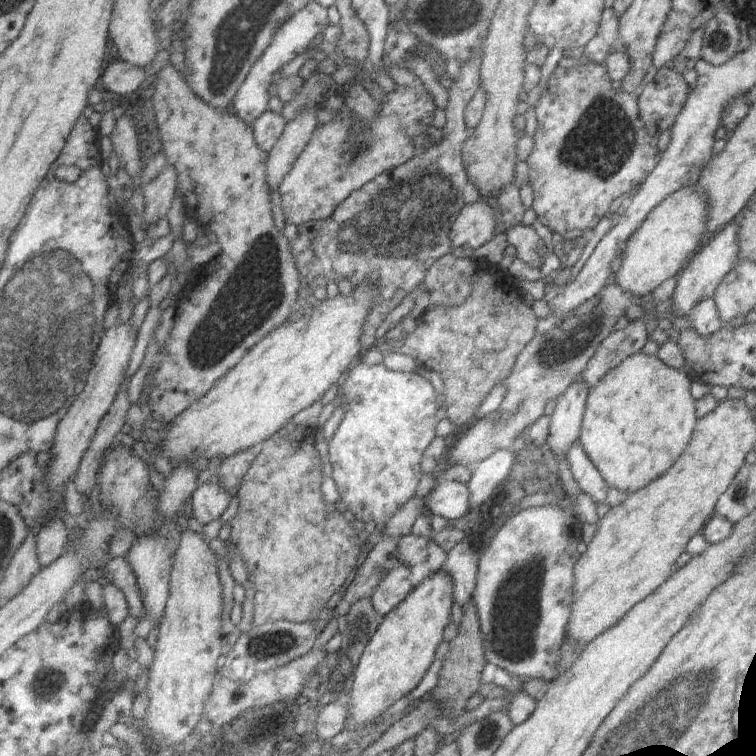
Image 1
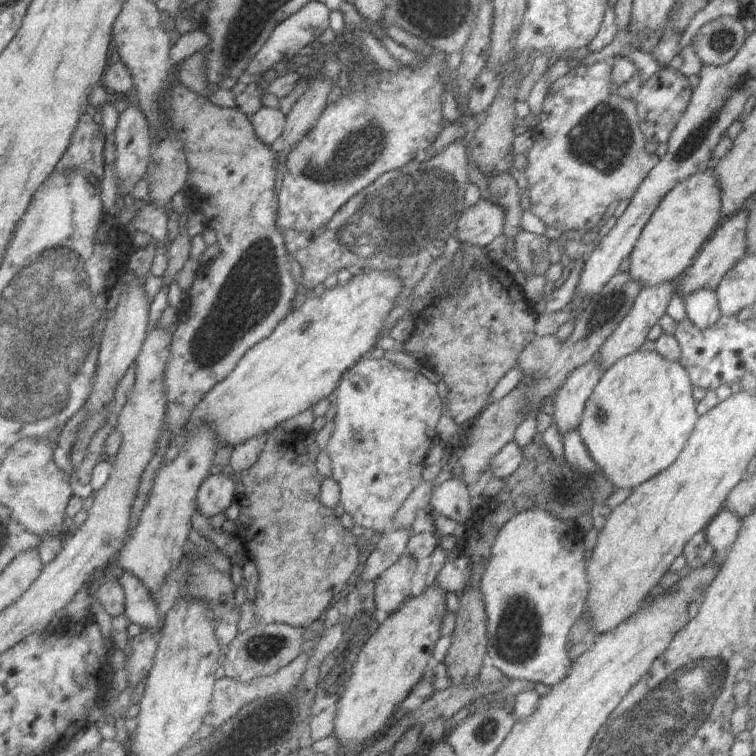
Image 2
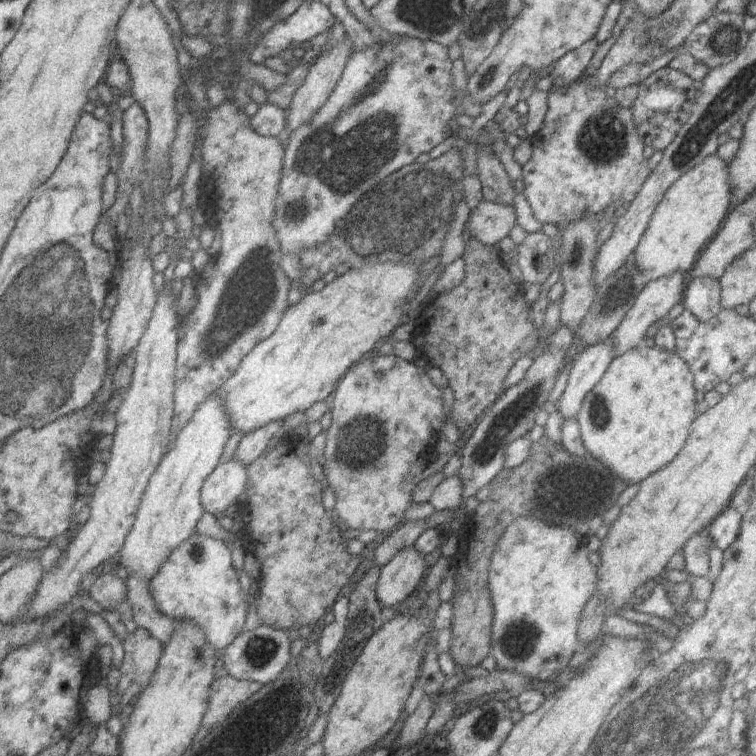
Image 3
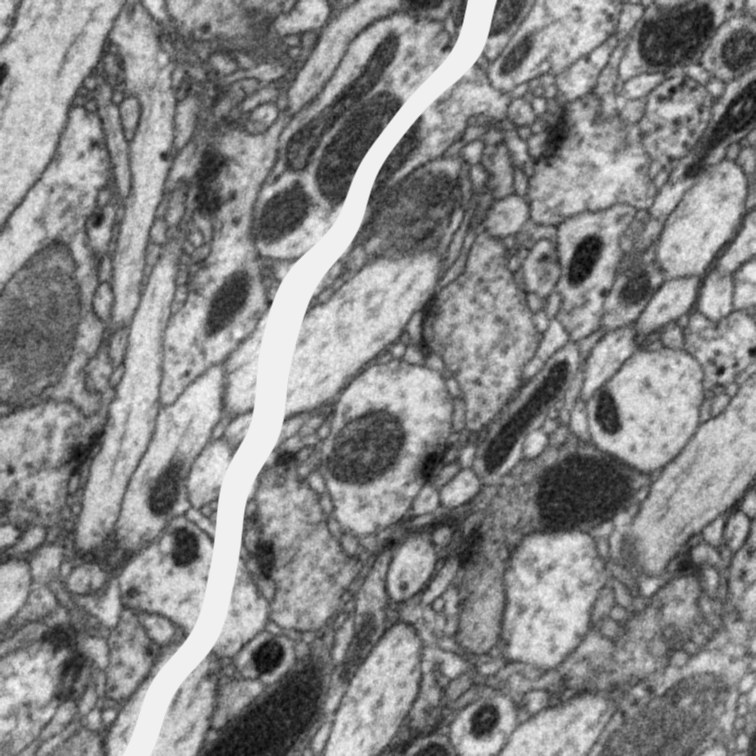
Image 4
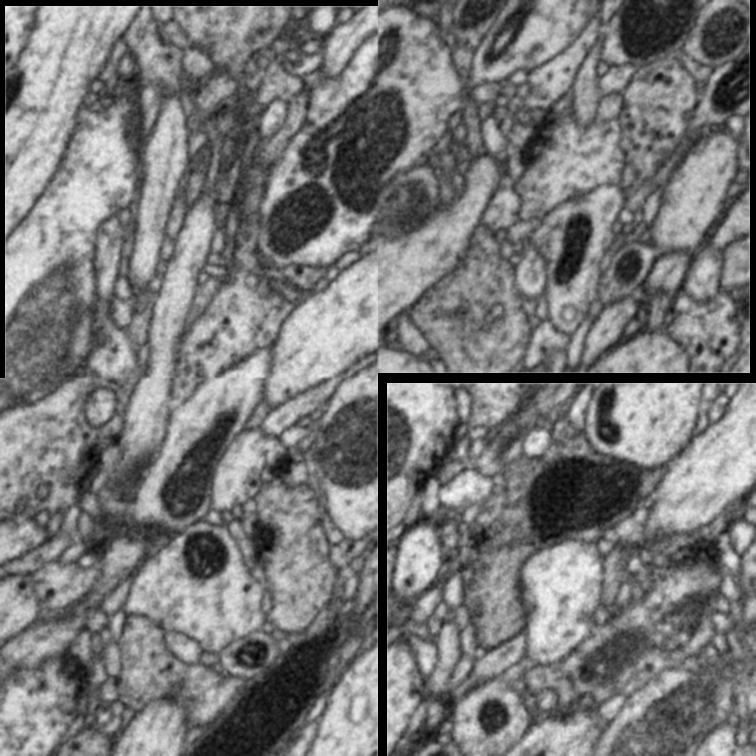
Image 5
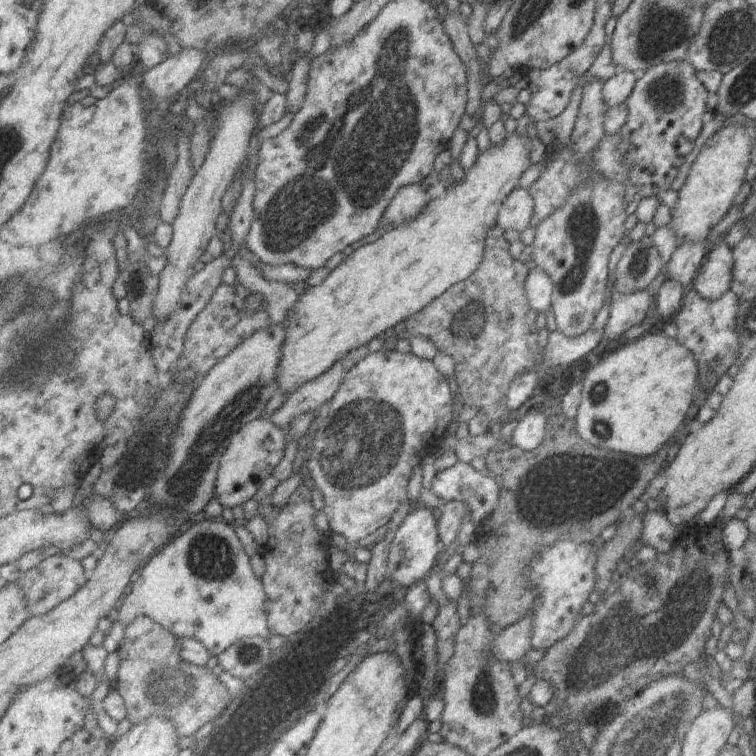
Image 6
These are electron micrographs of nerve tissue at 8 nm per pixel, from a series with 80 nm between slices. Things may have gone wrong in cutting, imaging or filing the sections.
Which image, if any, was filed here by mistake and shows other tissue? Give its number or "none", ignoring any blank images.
none

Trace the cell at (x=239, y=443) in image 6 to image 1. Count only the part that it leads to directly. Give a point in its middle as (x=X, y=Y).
(x=210, y=502)

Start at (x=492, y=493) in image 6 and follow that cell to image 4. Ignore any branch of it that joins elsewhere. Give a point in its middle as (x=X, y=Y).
(x=455, y=494)

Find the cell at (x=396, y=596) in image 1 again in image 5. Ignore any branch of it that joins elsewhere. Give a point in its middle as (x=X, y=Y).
(x=420, y=552)

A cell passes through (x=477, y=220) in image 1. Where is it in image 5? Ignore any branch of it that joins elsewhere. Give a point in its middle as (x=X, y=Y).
(x=503, y=212)

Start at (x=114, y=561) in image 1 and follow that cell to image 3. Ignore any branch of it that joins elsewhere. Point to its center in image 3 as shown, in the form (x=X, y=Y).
(x=145, y=613)

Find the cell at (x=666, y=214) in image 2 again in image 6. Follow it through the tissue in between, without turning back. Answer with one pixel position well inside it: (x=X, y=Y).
(x=718, y=172)

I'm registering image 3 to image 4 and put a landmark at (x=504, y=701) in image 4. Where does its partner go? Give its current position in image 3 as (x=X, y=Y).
(x=504, y=699)

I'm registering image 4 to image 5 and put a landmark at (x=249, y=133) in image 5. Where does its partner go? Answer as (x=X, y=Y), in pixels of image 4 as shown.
(x=237, y=129)

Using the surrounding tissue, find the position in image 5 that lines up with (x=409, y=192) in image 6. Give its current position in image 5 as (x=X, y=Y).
(x=403, y=187)

